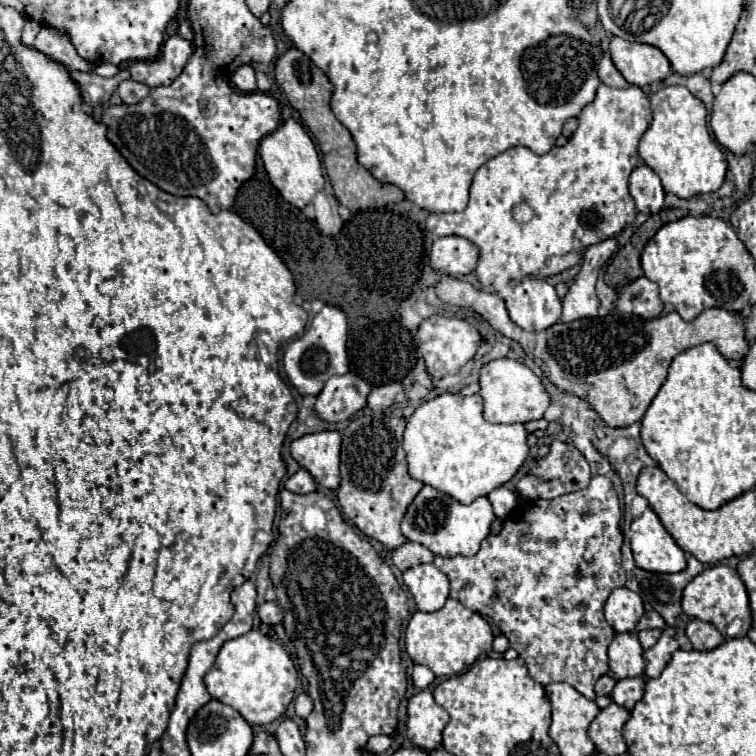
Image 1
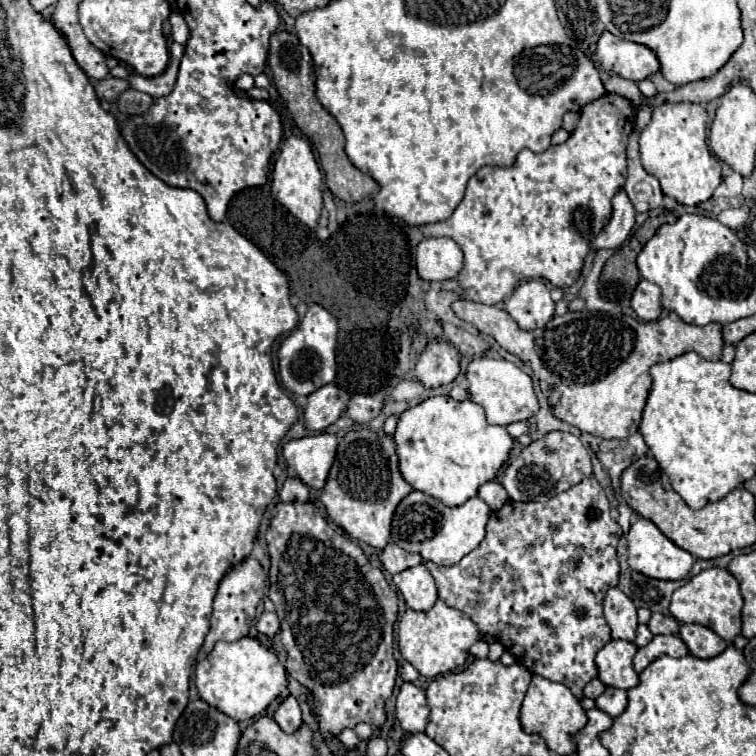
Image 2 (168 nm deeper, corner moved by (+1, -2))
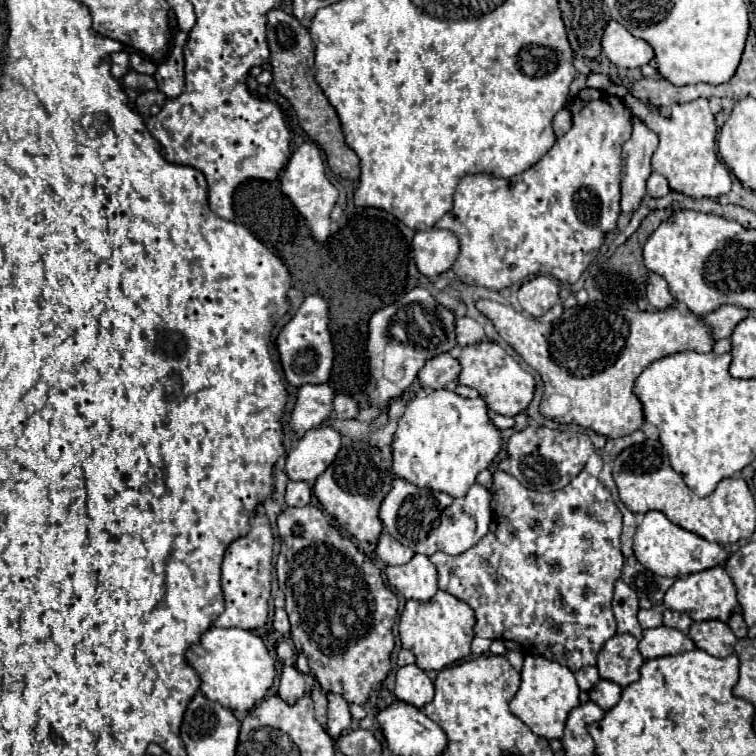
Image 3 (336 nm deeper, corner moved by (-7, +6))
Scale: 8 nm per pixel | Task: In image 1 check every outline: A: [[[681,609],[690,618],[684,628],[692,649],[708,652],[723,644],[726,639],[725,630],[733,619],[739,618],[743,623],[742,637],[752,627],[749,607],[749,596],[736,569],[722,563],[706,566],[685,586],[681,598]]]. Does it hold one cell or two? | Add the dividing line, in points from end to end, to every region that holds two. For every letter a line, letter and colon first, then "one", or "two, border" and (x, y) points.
A: two, border (690, 619), (698, 618), (708, 621), (723, 635)

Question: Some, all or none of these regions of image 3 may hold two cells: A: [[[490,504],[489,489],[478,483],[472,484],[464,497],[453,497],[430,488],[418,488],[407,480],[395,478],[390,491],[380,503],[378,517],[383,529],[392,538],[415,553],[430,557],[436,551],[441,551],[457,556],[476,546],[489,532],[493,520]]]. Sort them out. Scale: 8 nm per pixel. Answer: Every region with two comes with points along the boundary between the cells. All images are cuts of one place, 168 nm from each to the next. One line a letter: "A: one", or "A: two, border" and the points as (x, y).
A: one

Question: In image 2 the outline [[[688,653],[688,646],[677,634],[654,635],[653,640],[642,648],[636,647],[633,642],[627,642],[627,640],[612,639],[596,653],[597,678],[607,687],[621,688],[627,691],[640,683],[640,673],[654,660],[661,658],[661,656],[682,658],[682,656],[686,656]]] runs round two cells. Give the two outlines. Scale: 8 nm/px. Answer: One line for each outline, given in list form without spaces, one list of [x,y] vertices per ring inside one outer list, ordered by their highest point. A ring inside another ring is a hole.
[[[677,634],[654,635],[652,641],[646,646],[638,648],[633,659],[633,667],[640,675],[644,669],[661,656],[671,656],[671,658],[682,658],[688,655],[688,646]]]
[[[610,640],[596,653],[597,678],[605,686],[630,690],[640,683],[639,675],[633,667],[633,659],[638,647],[627,640]]]

